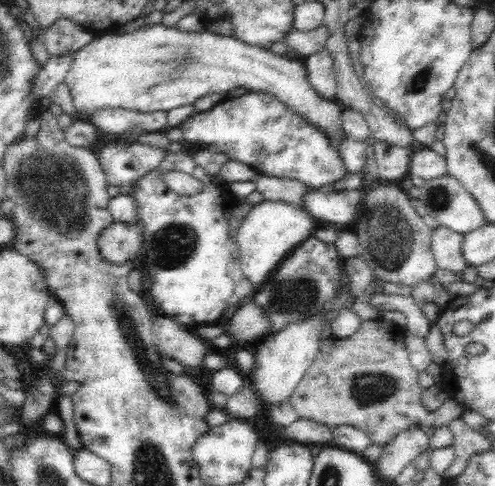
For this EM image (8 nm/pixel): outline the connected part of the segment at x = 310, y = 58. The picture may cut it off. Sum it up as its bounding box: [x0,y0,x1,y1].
[304,47,337,101]

